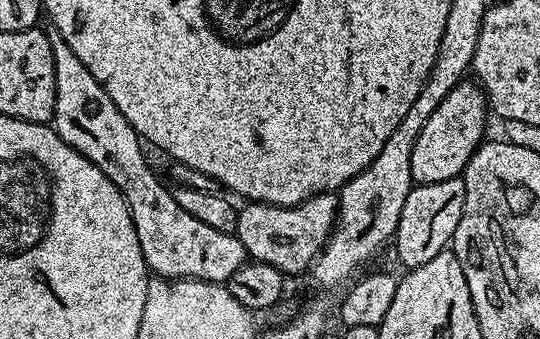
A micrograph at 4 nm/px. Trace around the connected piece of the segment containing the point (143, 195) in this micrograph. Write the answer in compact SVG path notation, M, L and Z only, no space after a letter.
M57 32L50 34L55 56L55 115L53 128L59 138L73 147L85 159L89 159L121 191L131 212L133 227L137 231L137 243L141 243L141 255L145 255L148 270L154 276L168 279L194 279L225 283L249 258L241 239L234 233L213 231L205 227L201 219L193 219L181 211L174 192L159 182L143 154L144 142L127 122L125 115L117 111L113 99L93 79L89 67L73 55L73 47L61 39Z

